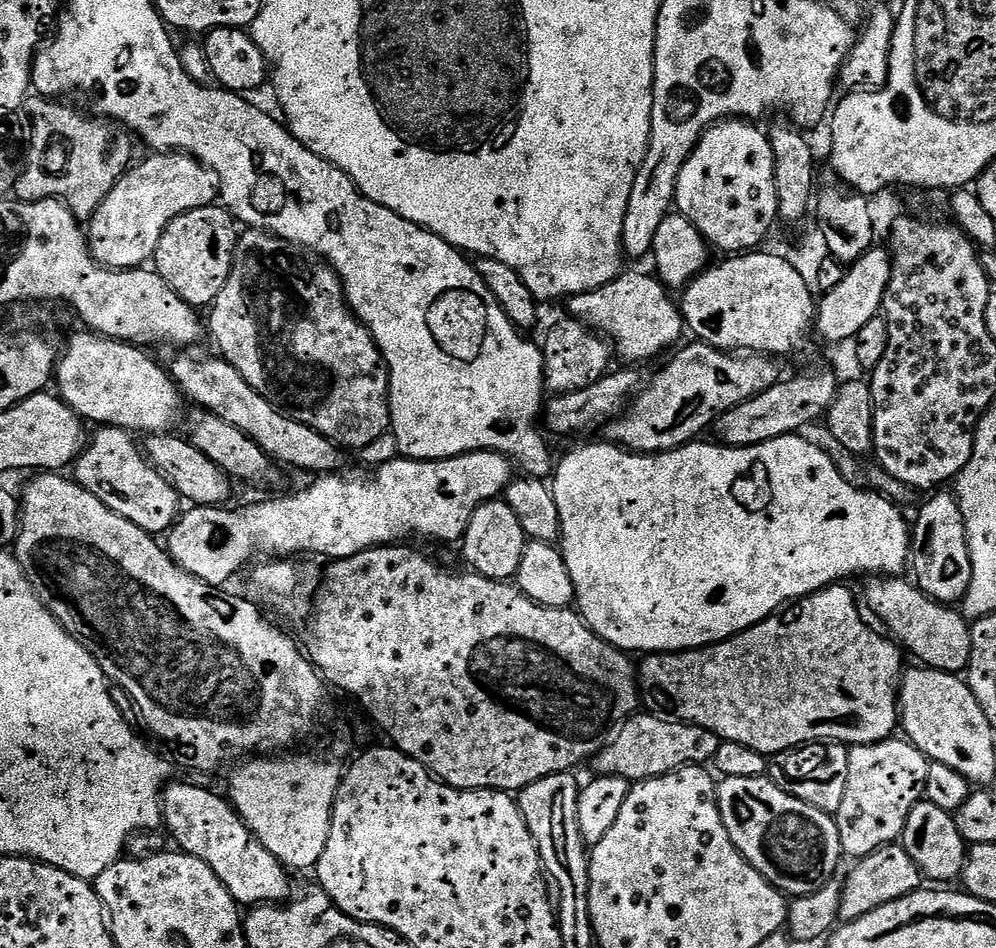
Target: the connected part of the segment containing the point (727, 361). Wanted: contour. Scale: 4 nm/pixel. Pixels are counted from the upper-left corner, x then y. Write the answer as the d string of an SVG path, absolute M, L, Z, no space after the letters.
M691 342L652 381L645 383L637 391L630 407L621 412L615 420L607 425L607 439L611 443L627 448L630 452L668 452L672 448L680 448L684 444L691 444L697 439L699 432L713 427L717 417L723 415L740 403L754 399L766 390L770 390L782 380L780 368L775 359L763 354L743 355L721 352L718 348L711 348L708 344Z

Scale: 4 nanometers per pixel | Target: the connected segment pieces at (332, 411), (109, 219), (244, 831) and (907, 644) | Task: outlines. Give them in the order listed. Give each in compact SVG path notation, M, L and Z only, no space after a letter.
M244 230L236 241L230 278L222 294L210 305L206 328L212 332L215 351L292 420L310 426L341 449L370 446L390 428L388 367L376 340L362 321L356 319L344 299L344 286L335 270L315 252L291 244L269 232Z
M161 152L149 157L140 165L129 167L87 221L88 249L93 258L107 268L147 265L155 257L158 242L162 242L162 234L174 218L217 203L218 181L205 164L183 152Z
M169 783L165 787L160 798L160 815L163 827L168 827L168 832L172 835L172 840L179 851L190 854L194 858L202 858L214 874L218 874L218 882L230 890L230 894L236 899L236 903L241 906L280 906L289 899L288 896L288 875L289 869L281 864L270 850L262 846L262 842L256 840L256 836L244 824L244 819L236 813L231 800L220 796L216 792L211 792L208 788L203 788L200 784L175 784Z
M876 578L871 581L872 584L868 589L864 592L864 600L863 603L866 605L868 603L868 608L873 612L874 615L880 616L880 620L885 624L886 627L889 628L887 631L890 633L891 639L895 641L897 645L901 649L907 650L909 648L910 651L913 652L914 655L917 656L919 663L921 665L927 666L929 668L936 668L939 672L951 672L953 674L960 674L967 669L968 659L970 658L970 650L972 649L972 629L970 627L969 621L965 620L963 615L955 607L949 606L947 604L940 604L937 600L931 600L930 597L924 592L921 592L919 588L916 587L915 583L909 582L908 584L904 581L904 578Z

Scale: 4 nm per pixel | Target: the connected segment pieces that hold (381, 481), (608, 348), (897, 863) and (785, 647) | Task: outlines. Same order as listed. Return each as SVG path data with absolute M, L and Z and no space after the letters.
M467 452L461 456L451 456L445 460L409 460L407 458L397 458L391 460L389 464L379 465L375 469L373 476L364 476L361 480L347 480L344 474L324 474L313 482L309 488L301 490L297 496L280 496L277 500L268 500L265 504L248 504L245 508L236 508L231 512L228 506L192 506L177 519L176 523L168 529L166 533L166 551L171 556L173 562L184 572L189 572L196 580L202 581L203 584L215 584L224 586L231 576L236 576L240 568L247 569L257 558L296 558L299 552L317 552L320 556L328 556L329 561L345 560L354 558L354 554L362 554L367 548L379 548L381 546L392 546L397 542L404 542L407 536L429 536L432 540L445 540L446 543L452 544L463 541L466 530L470 526L470 518L478 506L486 502L497 499L507 489L508 485L514 479L513 461L501 452Z
M563 318L542 339L544 386L549 393L561 396L574 390L586 390L607 376L613 367L614 348L601 333L578 320Z
M903 843L887 844L869 856L861 856L855 861L852 873L843 877L844 897L840 903L840 920L857 920L898 898L906 898L911 892L921 891L922 873Z
M841 582L839 584L831 584L828 588L823 588L818 590L814 594L804 597L803 600L795 601L791 606L785 607L783 610L776 613L774 616L769 616L768 619L761 622L761 624L756 624L753 628L748 628L744 632L740 632L737 636L732 636L728 640L723 640L721 644L710 644L707 648L694 648L690 652L670 652L667 654L648 654L643 657L644 661L639 661L638 664L638 683L640 685L640 694L645 705L652 704L656 700L656 692L661 692L666 699L672 703L672 708L676 711L675 719L677 721L686 724L696 724L700 728L705 728L707 732L713 732L714 735L721 742L729 740L730 742L742 742L742 746L750 746L750 750L758 750L766 757L773 757L778 752L789 752L792 748L798 748L806 744L815 744L817 742L835 742L837 744L843 744L845 746L855 746L857 744L877 744L883 740L889 739L893 735L892 732L897 731L898 728L898 685L902 679L902 667L900 668L900 655L902 655L901 649L897 647L895 643L887 635L879 636L866 621L860 617L861 605L858 603L856 605L856 600L852 597L852 592L848 589L849 585L847 583Z

